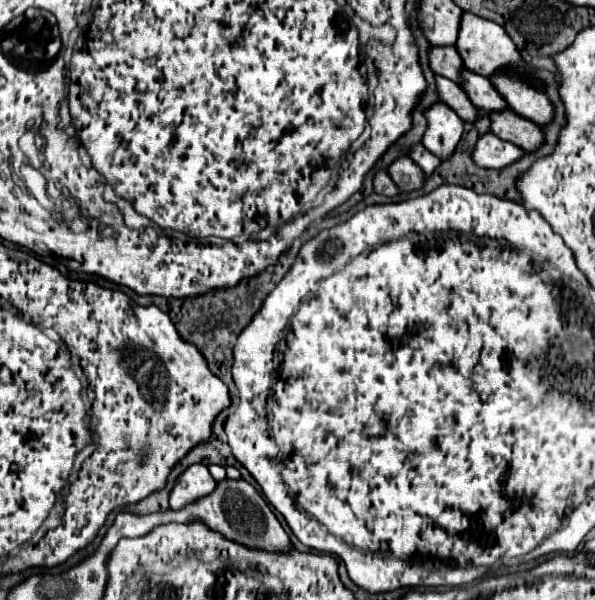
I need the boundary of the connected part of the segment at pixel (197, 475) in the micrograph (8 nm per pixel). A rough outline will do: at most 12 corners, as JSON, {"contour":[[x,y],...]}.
{"contour":[[191,465],[171,489],[175,511],[217,489],[205,465]]}

